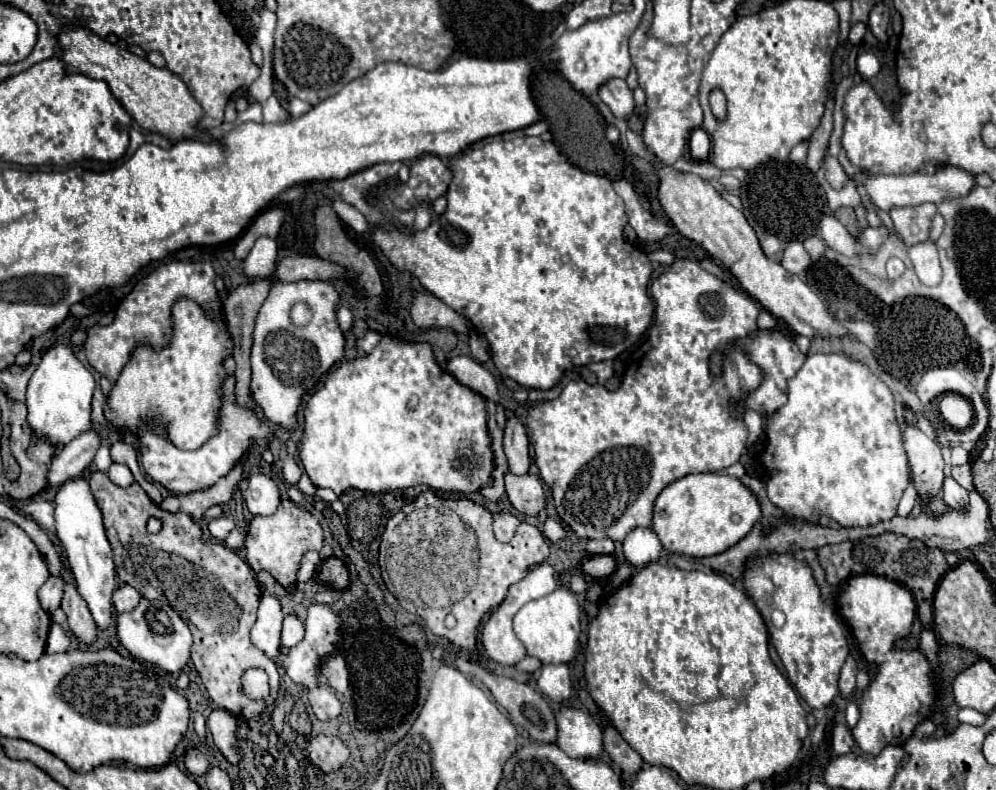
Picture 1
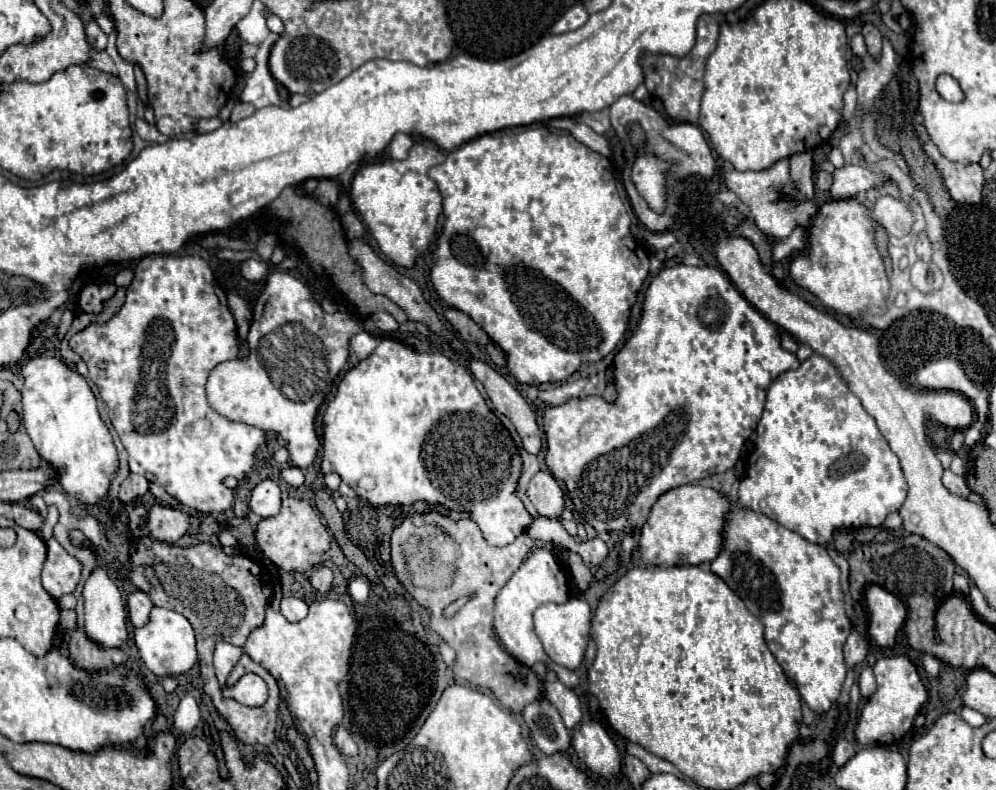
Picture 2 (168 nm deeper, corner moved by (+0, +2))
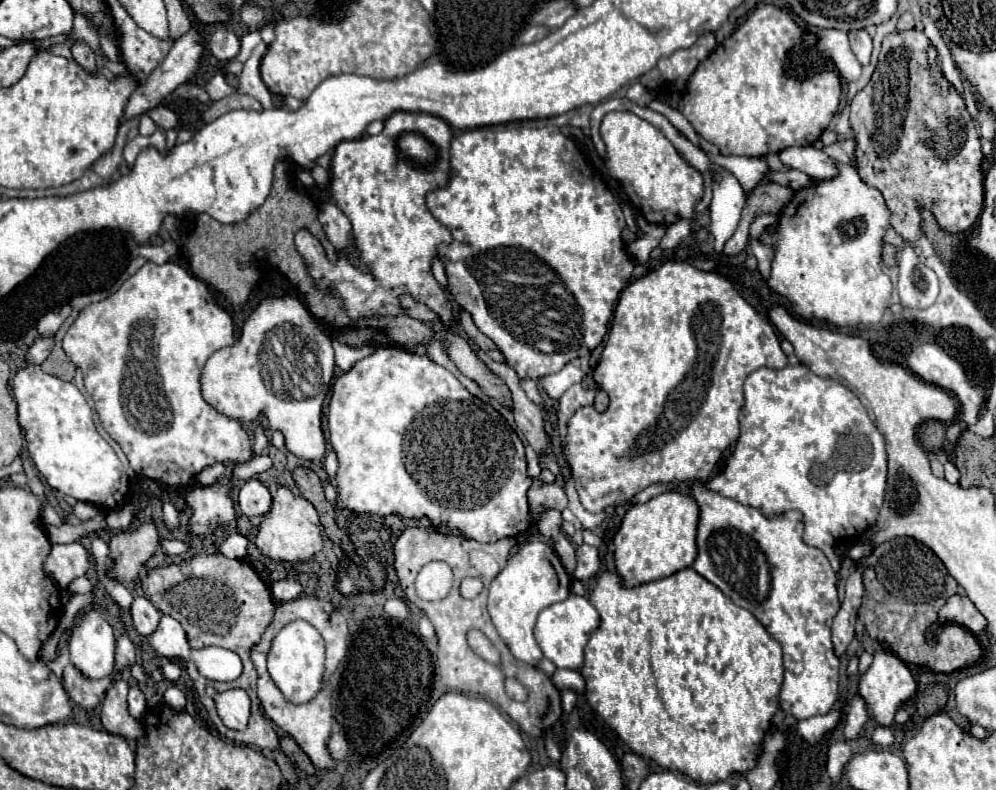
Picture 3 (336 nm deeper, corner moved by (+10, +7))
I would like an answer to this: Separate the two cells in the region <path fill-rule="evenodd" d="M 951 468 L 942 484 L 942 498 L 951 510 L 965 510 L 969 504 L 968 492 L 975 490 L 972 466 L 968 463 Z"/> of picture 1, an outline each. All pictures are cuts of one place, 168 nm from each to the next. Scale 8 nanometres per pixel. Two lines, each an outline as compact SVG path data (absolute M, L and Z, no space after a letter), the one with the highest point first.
M971 463L962 466L951 466L951 470L948 473L953 477L961 487L967 489L967 492L975 490L972 478L972 466Z
M947 474L943 481L943 496L945 504L951 508L951 510L965 510L969 504L967 489L961 487L953 477Z

